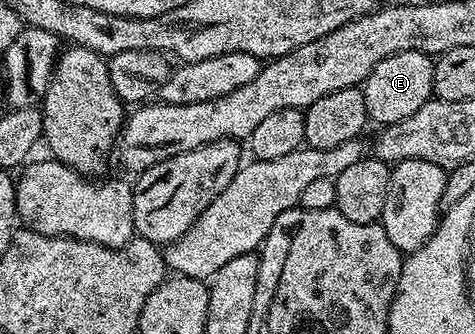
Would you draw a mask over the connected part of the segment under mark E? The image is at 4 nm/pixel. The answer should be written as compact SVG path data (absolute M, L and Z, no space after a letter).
M416 50L397 52L381 60L381 64L377 64L377 68L373 68L373 72L369 72L369 76L361 84L368 119L372 123L392 126L394 122L405 120L405 116L413 116L413 112L421 108L421 104L431 101L433 97L434 71L432 55Z

